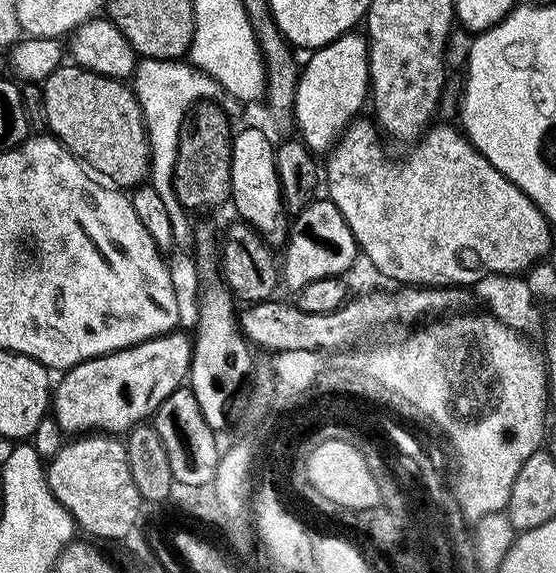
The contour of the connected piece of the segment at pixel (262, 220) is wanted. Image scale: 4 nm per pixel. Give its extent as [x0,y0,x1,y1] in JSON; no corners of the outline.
[230,126,289,248]

